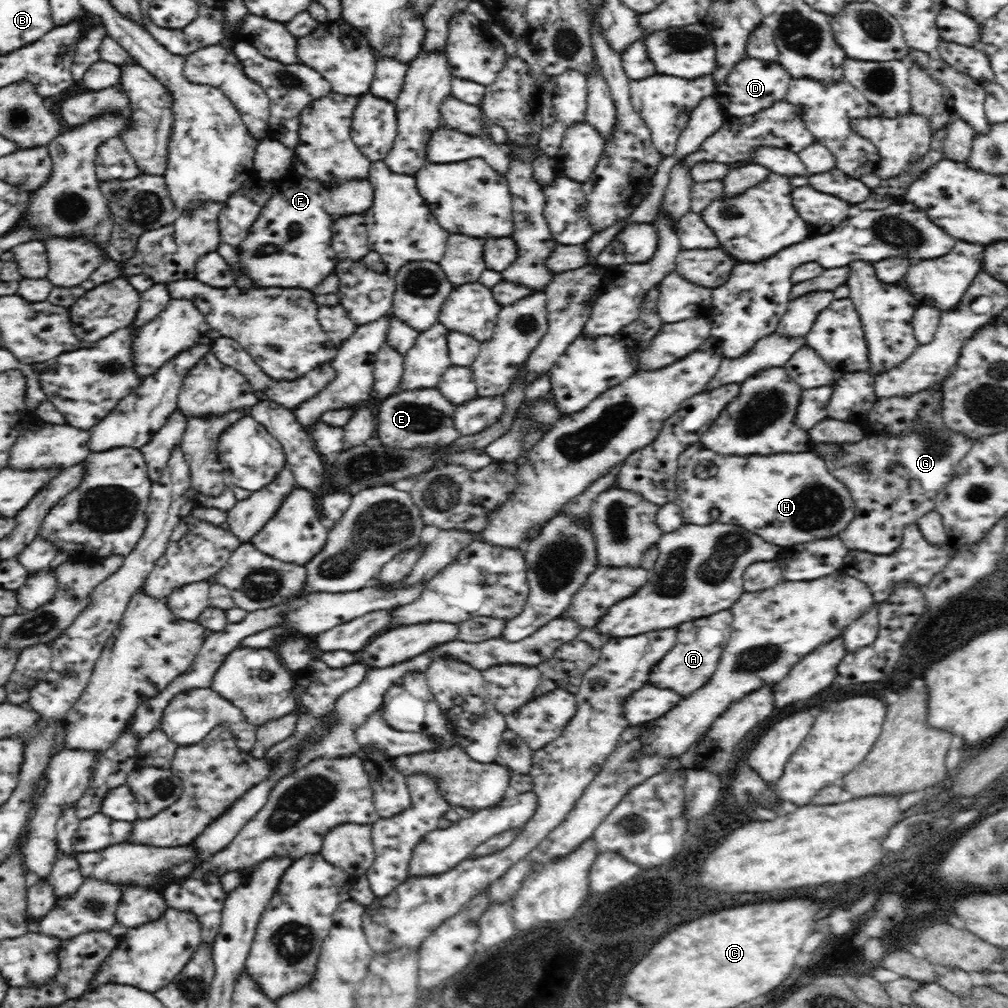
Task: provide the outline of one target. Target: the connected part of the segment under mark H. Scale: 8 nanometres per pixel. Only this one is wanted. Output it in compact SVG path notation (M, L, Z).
M694 444L680 454L675 486L673 502L680 506L685 524L706 526L712 522L732 522L778 546L796 546L839 536L856 514L856 503L848 487L826 470L826 462L812 452L718 456Z

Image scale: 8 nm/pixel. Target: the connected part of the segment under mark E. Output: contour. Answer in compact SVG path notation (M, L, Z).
M437 387L398 392L384 399L380 406L378 438L382 444L392 448L447 447L461 435L452 420L454 410L456 405L444 397Z

